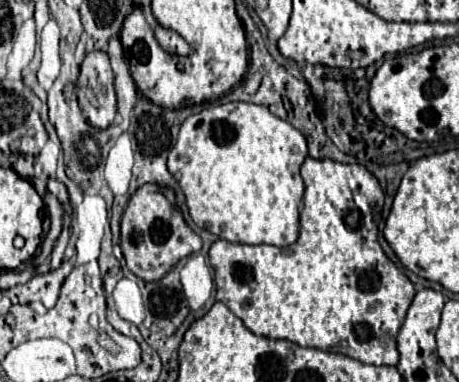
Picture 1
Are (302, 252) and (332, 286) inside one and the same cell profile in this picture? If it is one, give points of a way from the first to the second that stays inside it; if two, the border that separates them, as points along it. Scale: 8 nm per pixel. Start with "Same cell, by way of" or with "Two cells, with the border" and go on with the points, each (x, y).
Same cell, by way of (318, 270), (324, 285)

